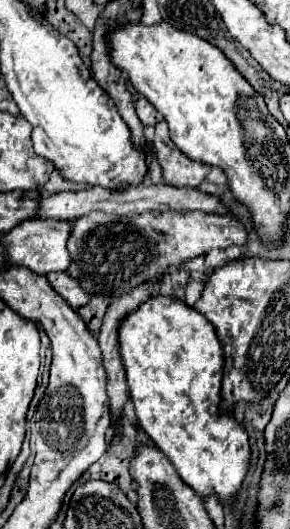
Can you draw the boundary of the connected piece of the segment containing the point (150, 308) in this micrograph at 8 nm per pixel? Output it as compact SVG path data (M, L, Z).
M154 296L120 324L120 354L126 368L128 390L136 406L136 418L144 432L170 458L182 480L198 496L216 496L222 504L232 504L248 474L252 450L244 424L236 422L234 416L228 416L228 412L222 412L220 408L224 354L214 326L180 300Z

